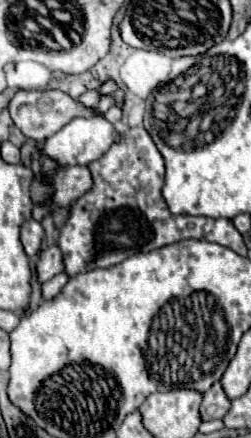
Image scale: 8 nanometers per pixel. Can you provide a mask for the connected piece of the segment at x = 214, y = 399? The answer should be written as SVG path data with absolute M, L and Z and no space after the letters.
M213 384L213 388L209 388L209 392L203 394L203 402L201 402L201 420L215 420L215 418L223 418L229 410L231 402L225 396L221 384Z

